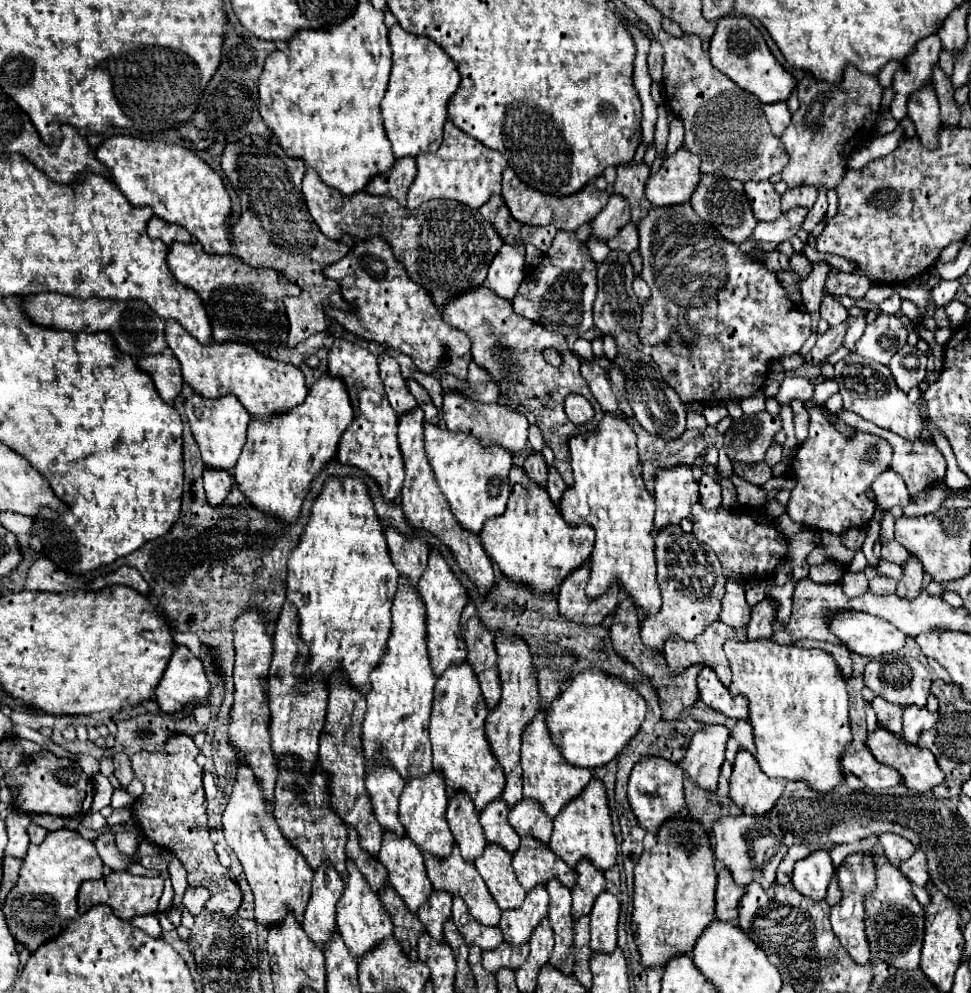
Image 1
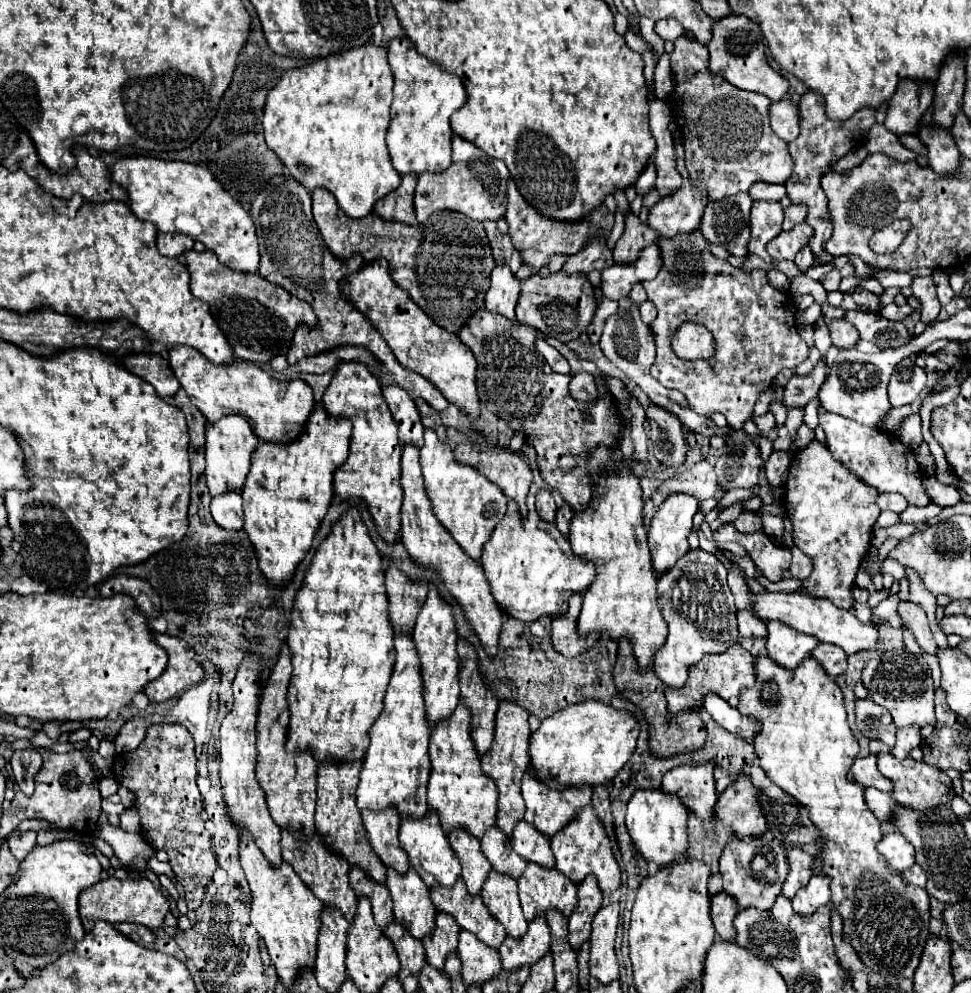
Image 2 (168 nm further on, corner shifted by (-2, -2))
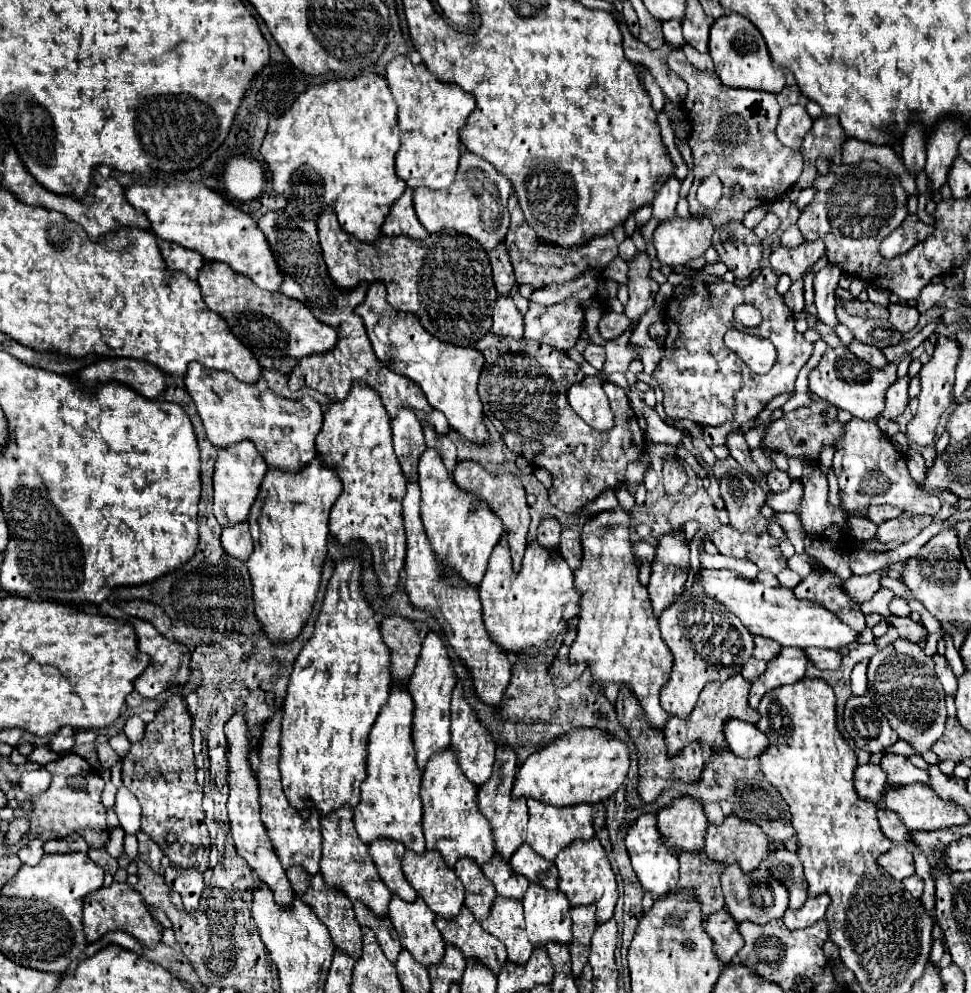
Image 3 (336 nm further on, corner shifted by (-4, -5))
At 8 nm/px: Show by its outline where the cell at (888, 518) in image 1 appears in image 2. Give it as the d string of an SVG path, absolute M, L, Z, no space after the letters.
M886 558L884 560L884 566L882 566L882 572L884 574L892 574L894 576L894 580L896 582L900 582L904 576L906 576L906 572L904 572L904 568L896 562L896 560L890 560L890 558Z

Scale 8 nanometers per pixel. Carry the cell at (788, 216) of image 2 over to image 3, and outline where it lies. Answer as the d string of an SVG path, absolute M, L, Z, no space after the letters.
M790 225L790 227L782 233L782 239L780 239L780 243L786 245L786 247L796 247L796 245L800 245L802 241L804 241L804 239L802 239L802 233L800 233L798 225Z

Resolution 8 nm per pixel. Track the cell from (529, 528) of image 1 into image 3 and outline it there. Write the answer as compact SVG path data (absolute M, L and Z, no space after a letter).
M502 535L480 581L480 599L488 633L502 649L514 653L522 653L528 647L552 645L568 621L580 613L580 591L574 585L572 569L558 549L546 549L536 539L528 543L522 569L514 573L510 547L506 535Z

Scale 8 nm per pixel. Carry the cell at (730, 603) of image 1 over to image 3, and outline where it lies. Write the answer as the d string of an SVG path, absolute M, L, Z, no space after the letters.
M756 635L754 637L754 657L770 661L770 657L776 657L776 651L780 651L780 645L776 641L768 641L766 637Z

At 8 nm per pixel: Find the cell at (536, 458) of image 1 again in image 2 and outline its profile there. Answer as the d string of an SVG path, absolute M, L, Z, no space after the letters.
M548 490L538 492L538 496L536 496L536 512L538 512L538 516L540 516L542 520L546 520L546 522L554 524L556 510L558 510L558 506L556 506L556 502L554 502L552 494L550 494Z

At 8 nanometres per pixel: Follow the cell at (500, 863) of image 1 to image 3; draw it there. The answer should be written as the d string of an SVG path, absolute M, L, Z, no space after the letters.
M498 895L490 907L488 917L482 921L482 927L506 945L510 961L518 965L524 965L528 961L534 947L528 941L524 929L524 915L520 901Z

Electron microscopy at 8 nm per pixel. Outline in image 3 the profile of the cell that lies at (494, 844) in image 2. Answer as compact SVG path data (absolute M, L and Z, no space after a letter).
M496 853L488 863L484 863L482 871L494 883L498 895L514 897L514 899L522 899L524 897L524 893L528 889L526 877L520 875L520 873L516 875L516 871L508 863L504 863L504 859L498 857Z

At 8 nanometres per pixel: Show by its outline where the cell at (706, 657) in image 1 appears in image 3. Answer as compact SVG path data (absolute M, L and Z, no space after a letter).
M736 673L728 681L712 681L712 683L708 683L702 689L702 693L698 697L698 703L696 703L696 707L692 709L692 713L688 717L672 715L668 719L666 729L664 729L664 737L666 737L666 743L668 743L668 755L672 757L674 753L678 753L684 745L688 745L692 741L708 743L710 747L720 747L724 743L722 723L726 719L730 719L730 717L744 719L748 723L756 723L758 721L758 713L748 705L750 687L752 687L752 681L744 679L740 673Z

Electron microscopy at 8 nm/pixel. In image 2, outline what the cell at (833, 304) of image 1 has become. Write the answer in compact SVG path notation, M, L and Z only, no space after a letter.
M824 316L824 320L828 322L834 346L838 346L838 348L854 348L856 346L860 336L858 336L858 330L850 322L846 322L846 320L830 320L828 316Z

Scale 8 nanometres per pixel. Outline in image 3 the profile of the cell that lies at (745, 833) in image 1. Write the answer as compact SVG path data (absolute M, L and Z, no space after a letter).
M730 863L724 867L722 873L722 891L728 913L736 921L754 921L754 923L768 923L770 919L778 919L788 909L788 889L782 881L774 877L758 877L758 873L744 873L738 863Z

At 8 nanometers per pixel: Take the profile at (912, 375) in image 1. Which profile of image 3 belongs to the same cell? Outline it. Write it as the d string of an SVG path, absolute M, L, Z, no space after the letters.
M904 375L904 377L898 377L896 383L888 389L886 393L886 409L882 413L882 417L886 419L898 419L906 405L908 405L908 385L910 385L910 377Z

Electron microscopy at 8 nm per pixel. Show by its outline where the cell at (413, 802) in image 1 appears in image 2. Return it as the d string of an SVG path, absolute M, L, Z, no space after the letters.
M426 812L426 816L422 820L412 820L406 818L400 824L400 846L406 850L408 854L408 862L410 866L418 872L418 876L424 880L424 884L428 888L432 886L452 886L458 878L460 878L460 862L454 856L448 838L438 822L438 816L434 812Z

